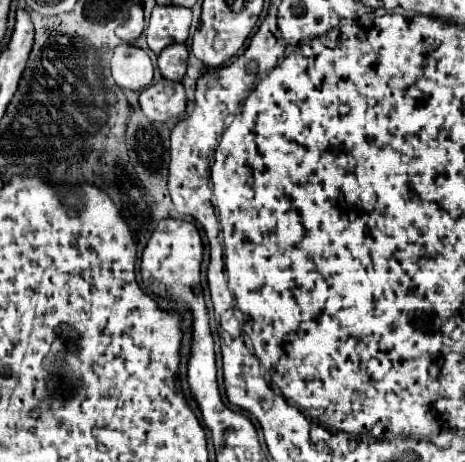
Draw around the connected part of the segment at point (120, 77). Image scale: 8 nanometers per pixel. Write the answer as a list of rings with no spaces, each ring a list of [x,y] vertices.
[[[119,44],[111,58],[113,80],[127,90],[145,90],[153,80],[153,64],[145,50],[133,44]]]

